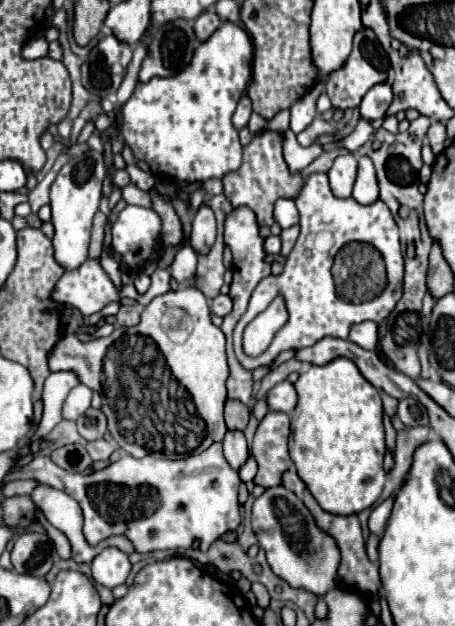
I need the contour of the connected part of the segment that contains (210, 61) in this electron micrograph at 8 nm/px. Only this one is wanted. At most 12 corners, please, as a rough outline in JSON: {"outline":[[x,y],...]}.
{"outline":[[224,22],[172,78],[136,84],[122,138],[154,176],[222,178],[252,74]]}

